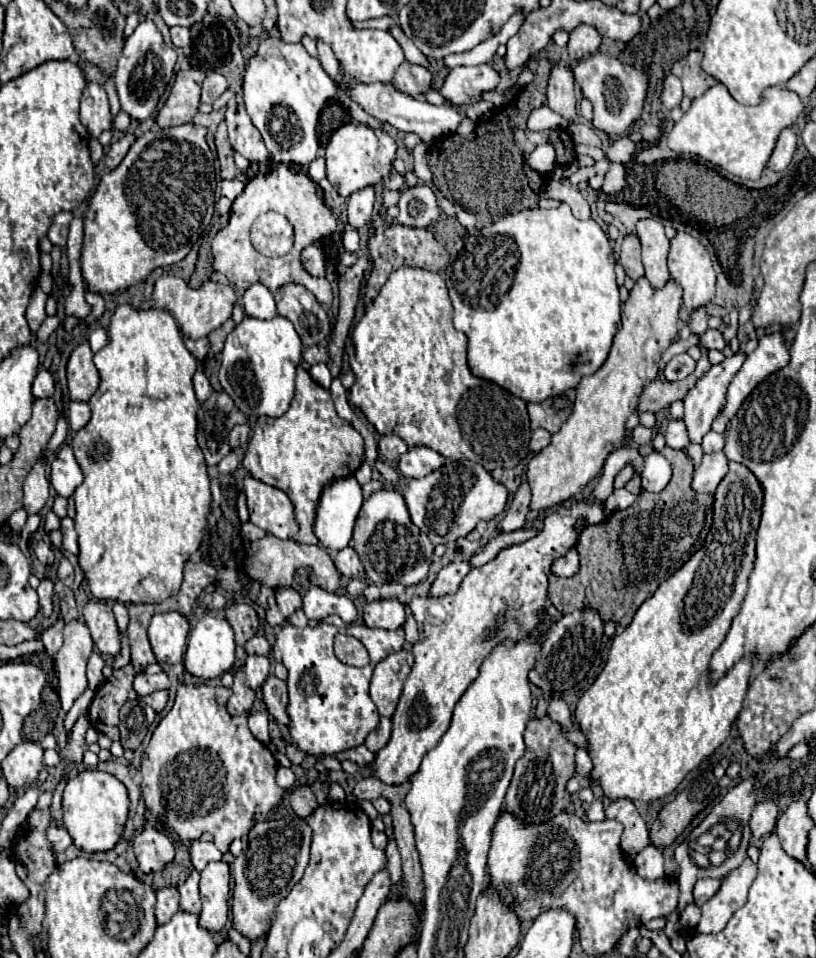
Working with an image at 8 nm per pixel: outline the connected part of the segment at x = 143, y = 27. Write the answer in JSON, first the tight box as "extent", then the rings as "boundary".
{"extent":[115,19,177,121],"boundary":[[[149,19],[141,21],[137,25],[137,29],[133,31],[133,35],[125,41],[123,53],[119,57],[119,65],[115,71],[115,87],[119,93],[119,101],[121,101],[121,109],[129,113],[129,117],[143,121],[151,115],[151,111],[155,109],[159,97],[163,95],[171,75],[173,75],[173,67],[177,61],[177,53],[165,45],[163,35],[159,33],[157,25]]]}

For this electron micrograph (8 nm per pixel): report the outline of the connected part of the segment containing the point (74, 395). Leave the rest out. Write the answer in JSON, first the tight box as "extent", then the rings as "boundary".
{"extent":[67,343,99,401],"boundary":[[[81,343],[67,363],[67,385],[71,401],[89,401],[99,387],[99,371],[93,363],[93,351],[89,343]]]}

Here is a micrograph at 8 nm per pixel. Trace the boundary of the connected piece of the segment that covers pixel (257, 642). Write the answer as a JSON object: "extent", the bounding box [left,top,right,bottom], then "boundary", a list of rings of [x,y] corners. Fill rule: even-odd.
{"extent":[243,635,271,655],"boundary":[[[255,635],[253,639],[249,639],[245,643],[243,649],[245,649],[247,655],[267,655],[271,651],[271,645],[269,645],[269,641],[263,635]]]}

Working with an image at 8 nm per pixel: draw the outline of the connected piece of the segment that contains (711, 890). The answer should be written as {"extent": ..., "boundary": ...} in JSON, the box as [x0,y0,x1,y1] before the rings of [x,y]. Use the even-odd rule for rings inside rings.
{"extent":[693,879,723,907],"boundary":[[[699,879],[695,883],[695,887],[693,887],[693,903],[701,907],[705,901],[709,901],[715,895],[715,891],[719,889],[721,881],[723,879],[719,879],[719,881],[715,881],[715,879]]]}

